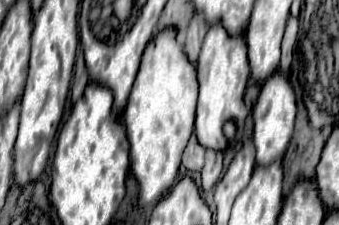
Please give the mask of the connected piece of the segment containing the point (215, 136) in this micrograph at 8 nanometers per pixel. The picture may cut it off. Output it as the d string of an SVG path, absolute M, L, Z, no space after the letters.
M216 20L214 24L210 24L206 38L202 42L200 48L200 56L198 56L198 64L196 64L196 72L198 72L198 106L196 106L196 122L194 122L194 132L198 142L204 148L212 148L212 150L226 150L226 138L222 134L222 124L226 120L232 120L236 125L236 130L243 130L246 114L246 104L244 104L244 90L250 78L250 70L248 70L248 58L246 58L246 42L244 42L244 34L228 34L222 26L220 20Z

